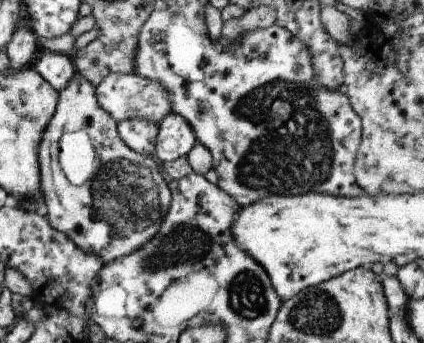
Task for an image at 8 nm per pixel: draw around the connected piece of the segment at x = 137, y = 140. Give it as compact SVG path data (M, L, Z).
M132 118L117 122L119 136L136 153L150 156L155 153L159 123L144 118Z

